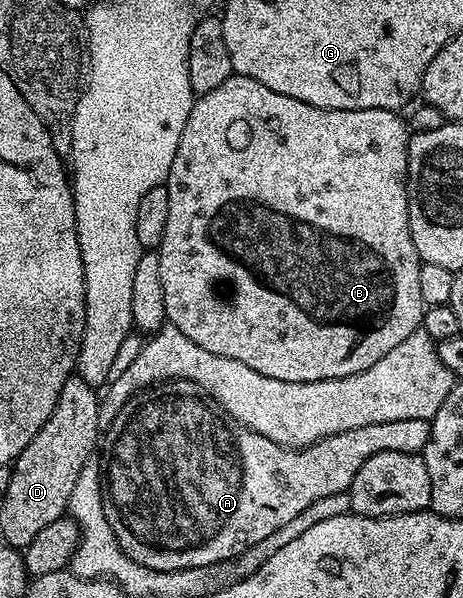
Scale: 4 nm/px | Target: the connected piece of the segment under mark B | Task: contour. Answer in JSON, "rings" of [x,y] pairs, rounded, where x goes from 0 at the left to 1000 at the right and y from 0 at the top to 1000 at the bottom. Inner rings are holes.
{"rings":[[[503,125],[492,137],[467,144],[467,151],[449,151],[449,157],[425,162],[406,191],[406,204],[397,211],[397,224],[389,224],[389,244],[380,244],[380,264],[371,264],[371,284],[359,294],[356,313],[363,321],[363,361],[354,378],[352,401],[339,411],[341,430],[346,431],[346,480],[354,485],[354,518],[359,533],[389,559],[415,565],[432,585],[451,585],[456,592],[475,592],[475,599],[510,599],[510,605],[527,605],[527,612],[544,612],[553,625],[570,625],[579,632],[605,632],[605,639],[691,639],[693,635],[724,635],[745,629],[767,629],[795,612],[812,612],[838,585],[864,579],[881,559],[905,554],[911,545],[911,525],[916,510],[907,498],[907,445],[911,436],[903,433],[903,420],[890,405],[886,390],[886,366],[881,365],[881,324],[877,323],[877,293],[881,291],[881,251],[886,249],[888,222],[881,219],[881,207],[868,201],[857,186],[840,187],[827,181],[780,181],[778,184],[717,184],[674,177],[665,171],[648,171],[622,157],[605,157],[570,137],[553,137],[553,130]]]}

